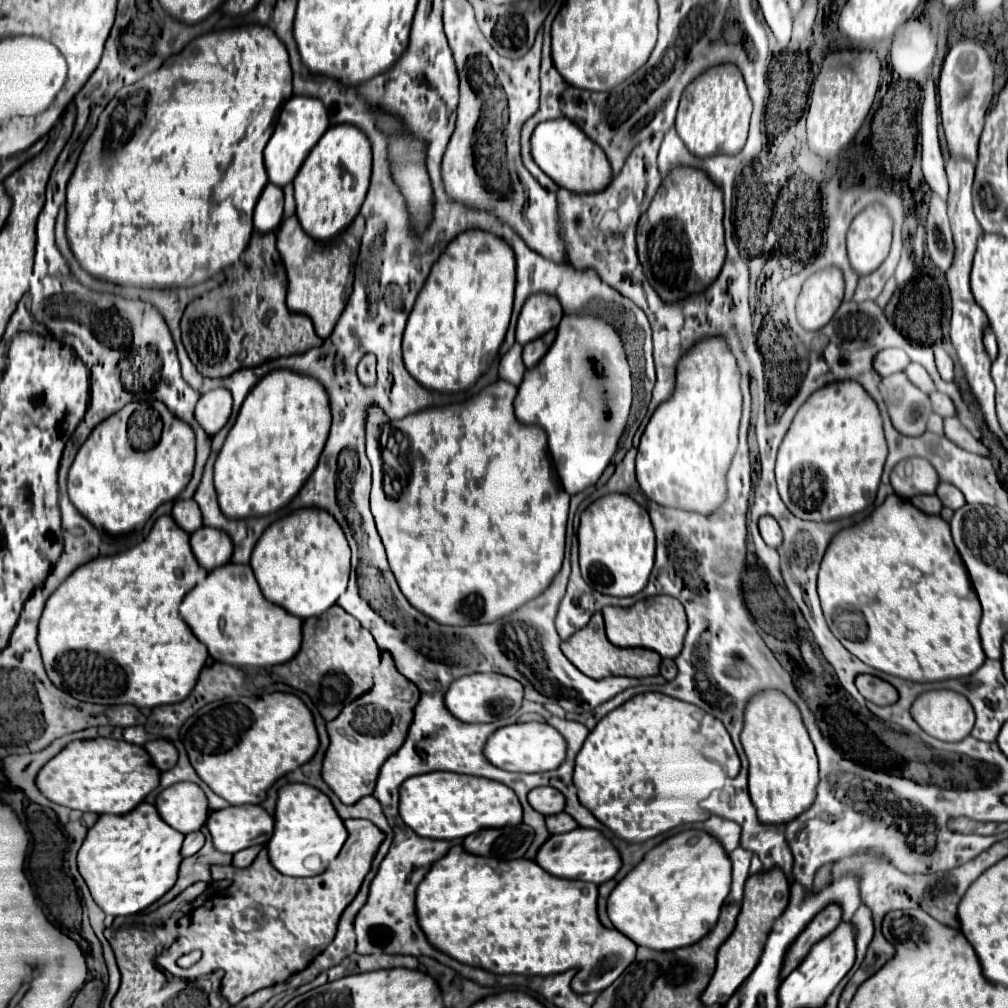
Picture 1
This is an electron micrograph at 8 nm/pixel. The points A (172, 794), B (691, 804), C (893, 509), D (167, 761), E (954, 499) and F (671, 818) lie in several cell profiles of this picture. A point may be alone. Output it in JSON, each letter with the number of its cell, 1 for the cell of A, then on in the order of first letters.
{"A":1,"B":2,"C":3,"D":4,"E":5,"F":2}

